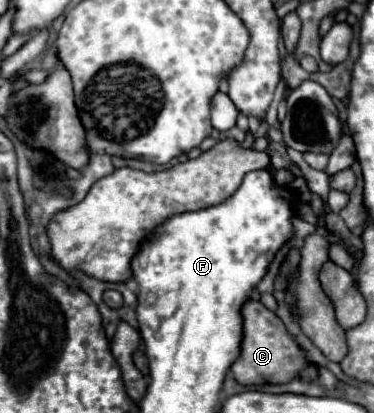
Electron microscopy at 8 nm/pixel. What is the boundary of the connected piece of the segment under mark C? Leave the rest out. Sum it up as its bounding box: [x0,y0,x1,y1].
[231,299,317,385]

